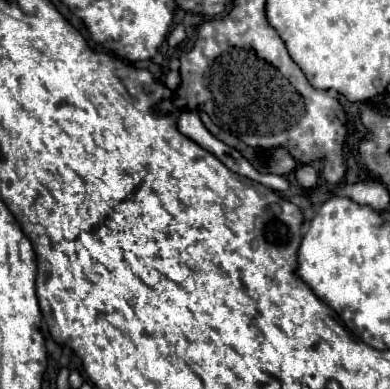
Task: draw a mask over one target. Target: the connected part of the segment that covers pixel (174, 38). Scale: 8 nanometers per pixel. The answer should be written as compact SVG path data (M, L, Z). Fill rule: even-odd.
M177 24L168 35L170 47L177 47L186 38L186 29L183 24Z

